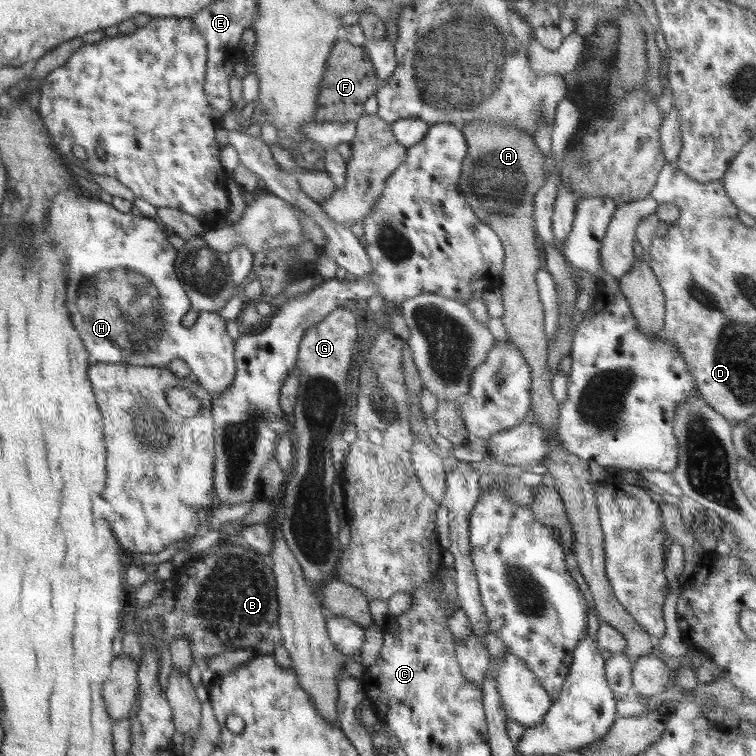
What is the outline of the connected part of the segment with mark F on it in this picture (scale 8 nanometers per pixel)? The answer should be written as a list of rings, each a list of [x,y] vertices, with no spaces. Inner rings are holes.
[[[337,39],[332,46],[332,52],[324,66],[324,78],[320,82],[316,116],[314,122],[357,121],[364,112],[364,102],[375,94],[380,87],[373,62],[363,46],[353,45],[342,39]]]

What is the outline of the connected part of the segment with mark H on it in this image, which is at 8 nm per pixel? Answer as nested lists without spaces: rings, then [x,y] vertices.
[[[60,191],[50,199],[48,223],[43,226],[43,232],[47,232],[52,242],[52,248],[60,250],[68,258],[68,282],[66,282],[66,306],[70,312],[70,320],[80,336],[80,342],[89,352],[89,364],[95,363],[122,363],[124,365],[144,366],[144,367],[167,367],[167,365],[176,358],[182,358],[189,370],[198,377],[199,385],[207,390],[211,396],[218,396],[224,390],[232,386],[236,377],[236,362],[234,361],[234,343],[228,332],[223,318],[216,313],[196,310],[192,308],[190,300],[184,291],[182,281],[176,276],[175,257],[176,250],[166,239],[165,226],[157,219],[148,217],[139,217],[133,213],[123,213],[116,210],[112,205],[94,198],[80,195],[74,191]]]

